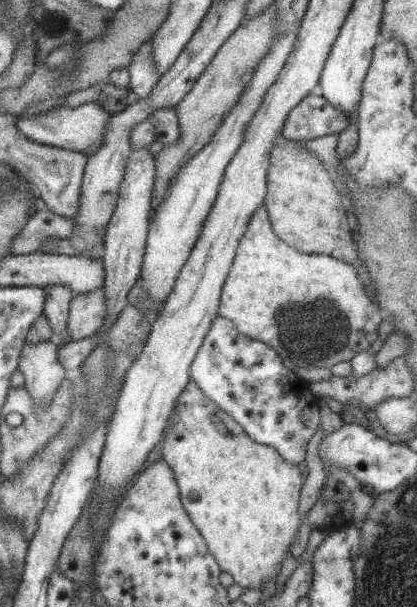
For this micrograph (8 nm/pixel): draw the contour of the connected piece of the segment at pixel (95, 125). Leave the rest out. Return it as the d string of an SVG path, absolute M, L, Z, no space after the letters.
M95 101L77 107L67 107L62 104L54 106L53 109L44 112L44 114L28 117L18 116L16 128L20 130L22 136L26 136L32 142L82 153L84 153L84 150L88 150L90 154L102 143L102 135L104 135L106 121L108 121L110 115L112 114L108 114L104 108L100 108Z

